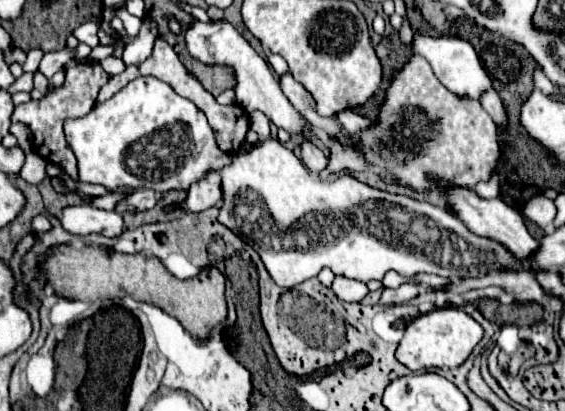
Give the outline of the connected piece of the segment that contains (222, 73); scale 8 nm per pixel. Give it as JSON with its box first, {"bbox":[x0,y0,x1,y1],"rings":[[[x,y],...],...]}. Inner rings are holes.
{"bbox":[171,46,235,96],"rings":[[[171,46],[175,48],[179,60],[183,62],[183,66],[203,84],[203,88],[207,88],[207,92],[211,92],[213,96],[221,94],[225,88],[233,88],[235,80],[231,74],[231,68],[225,66],[205,66],[193,58],[189,58],[189,52],[183,46]]]}

